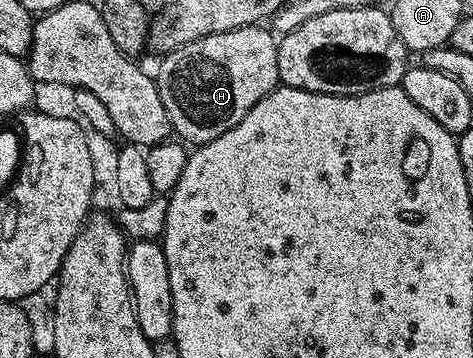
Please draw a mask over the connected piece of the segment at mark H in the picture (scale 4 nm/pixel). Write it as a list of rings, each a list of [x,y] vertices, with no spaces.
[[[257,24],[218,31],[161,55],[162,63],[158,66],[158,74],[156,73],[160,100],[164,100],[164,112],[168,112],[171,131],[183,143],[201,144],[216,140],[216,136],[240,124],[240,120],[248,116],[250,109],[279,85],[278,42],[275,35],[264,27],[265,25]]]

